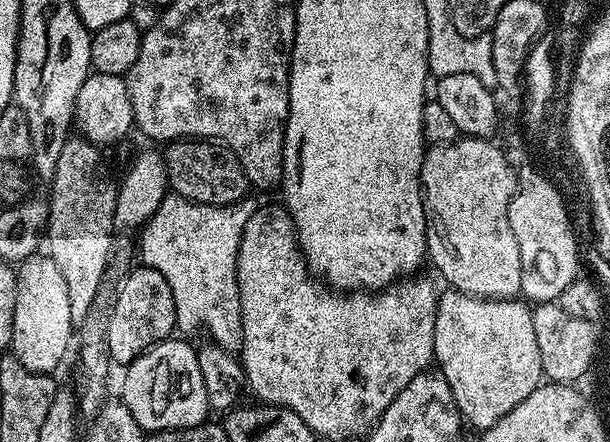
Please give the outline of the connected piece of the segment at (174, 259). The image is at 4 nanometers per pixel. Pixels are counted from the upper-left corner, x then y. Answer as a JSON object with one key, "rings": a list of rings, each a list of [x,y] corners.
{"rings":[[[169,194],[139,233],[139,263],[145,268],[158,270],[170,286],[177,329],[185,337],[192,338],[195,332],[205,328],[215,343],[233,354],[239,353],[240,339],[244,337],[236,285],[238,246],[246,222],[250,222],[257,207],[257,201],[252,201],[252,198],[219,208]]]}

